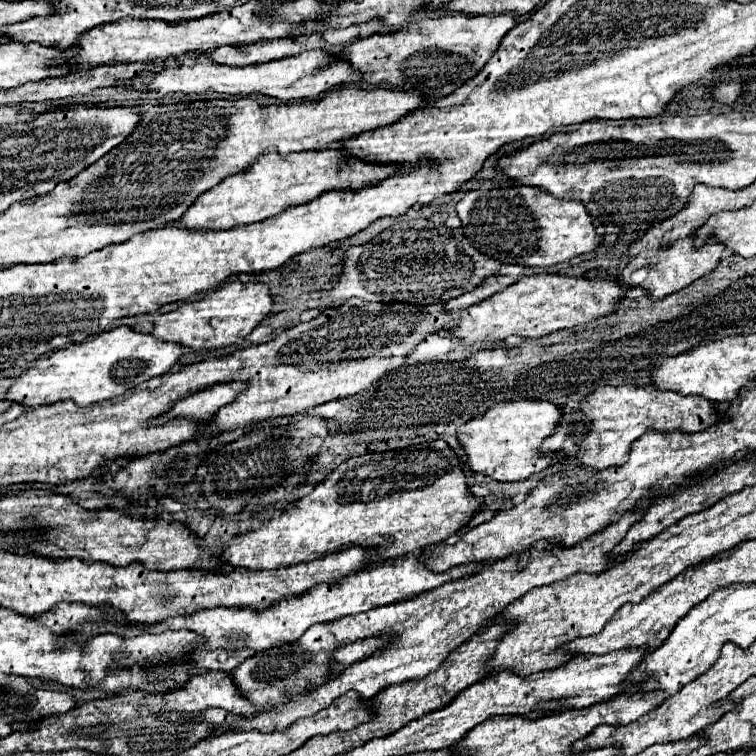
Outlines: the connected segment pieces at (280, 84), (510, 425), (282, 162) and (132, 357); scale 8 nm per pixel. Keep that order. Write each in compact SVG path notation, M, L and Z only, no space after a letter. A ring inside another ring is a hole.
M306 51L296 57L286 57L278 61L268 61L262 65L248 65L248 67L228 67L228 65L218 65L212 59L208 59L202 53L184 53L182 57L168 57L162 63L162 69L158 73L148 73L142 81L148 91L160 91L160 93L206 93L206 91L216 91L216 93L226 93L226 95L252 95L252 93L262 93L268 97L276 97L282 101L294 101L294 99L316 99L328 89L342 85L342 83L354 83L360 81L362 75L354 75L346 63L330 63L330 55L324 51Z
M508 401L494 405L486 413L458 427L456 437L466 451L468 467L474 473L488 475L496 481L522 481L544 471L554 461L562 461L562 455L540 453L540 443L550 435L550 431L554 431L560 417L560 409L548 401Z
M268 149L260 159L252 163L246 171L234 173L222 179L212 189L204 191L194 205L182 215L178 227L190 231L208 231L208 229L234 229L240 225L250 225L256 221L264 221L290 205L302 205L306 201L316 199L324 191L336 187L360 189L366 183L378 183L384 177L396 171L394 165L368 165L354 157L342 157L342 151L302 151L280 157L276 149Z
M116 327L92 337L86 343L58 349L36 361L18 379L14 379L12 387L6 391L6 399L24 407L52 405L64 399L72 399L78 405L92 405L118 397L142 381L168 373L182 353L184 347L178 347L178 343L166 343L152 335L136 333L130 327Z

